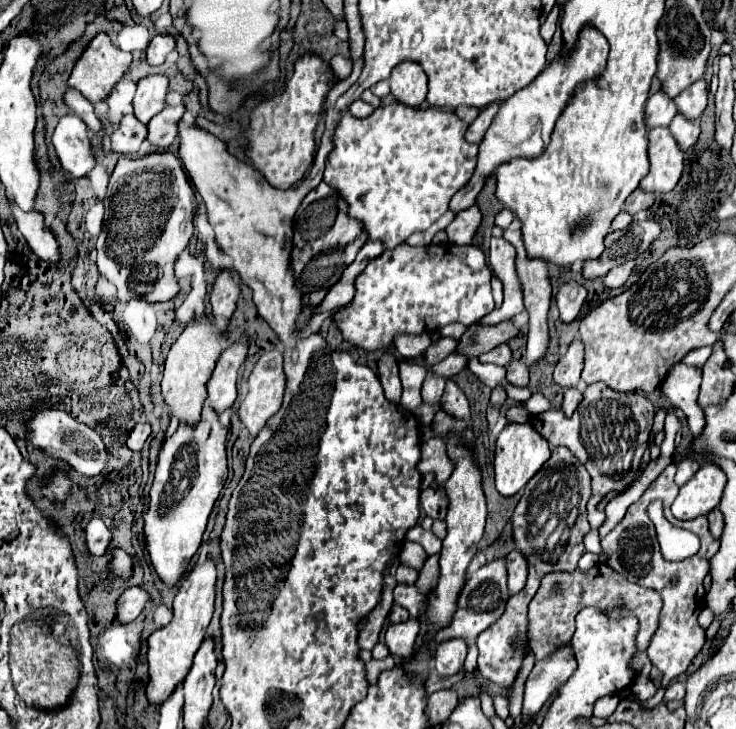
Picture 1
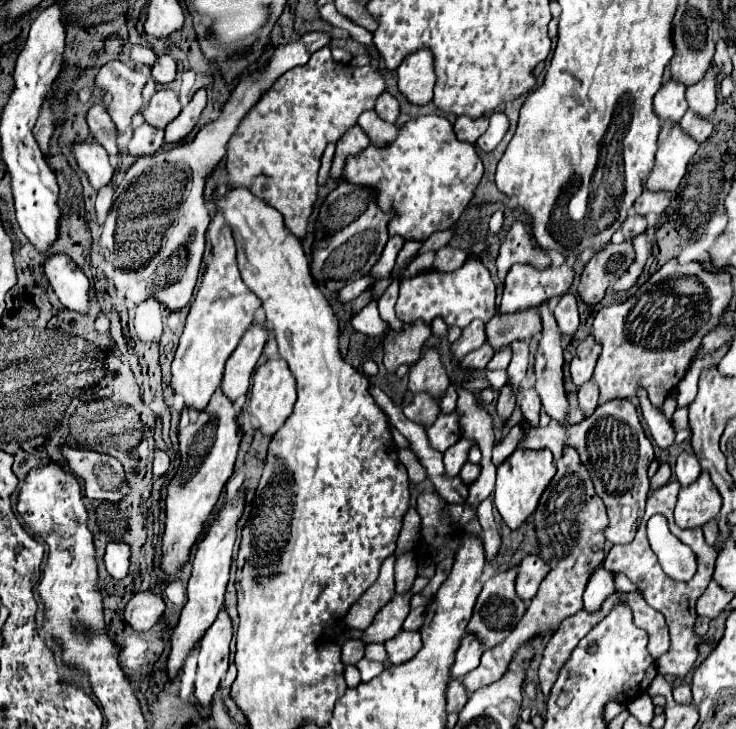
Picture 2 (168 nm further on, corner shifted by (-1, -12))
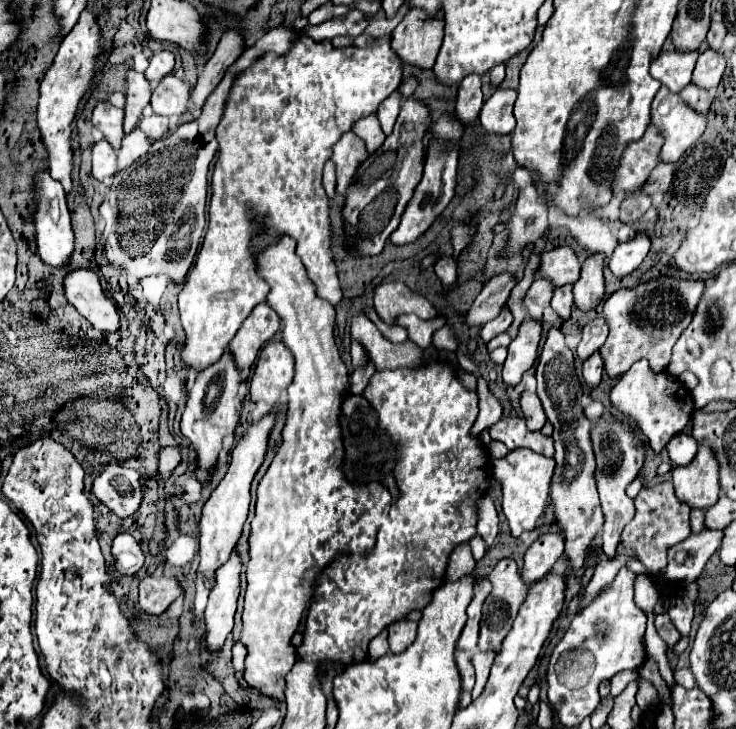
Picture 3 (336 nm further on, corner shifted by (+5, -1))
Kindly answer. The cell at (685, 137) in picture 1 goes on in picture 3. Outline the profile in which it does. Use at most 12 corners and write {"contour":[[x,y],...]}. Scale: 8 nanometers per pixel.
{"contour":[[692,83],[682,89],[680,97],[698,113],[710,111],[708,91]]}

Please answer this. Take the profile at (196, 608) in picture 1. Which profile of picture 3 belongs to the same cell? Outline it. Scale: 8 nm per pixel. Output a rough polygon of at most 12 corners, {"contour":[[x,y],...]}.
{"contour":[[274,415],[250,425],[202,507],[196,577],[214,585],[248,517]]}

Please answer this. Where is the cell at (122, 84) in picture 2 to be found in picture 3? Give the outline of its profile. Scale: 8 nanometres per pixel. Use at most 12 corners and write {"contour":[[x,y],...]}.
{"contour":[[126,73],[124,131],[138,123],[142,107],[150,101],[144,73]]}

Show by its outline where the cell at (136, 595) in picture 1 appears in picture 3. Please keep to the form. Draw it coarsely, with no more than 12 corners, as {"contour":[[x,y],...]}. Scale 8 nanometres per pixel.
{"contour":[[144,577],[140,607],[160,615],[182,595],[174,577]]}

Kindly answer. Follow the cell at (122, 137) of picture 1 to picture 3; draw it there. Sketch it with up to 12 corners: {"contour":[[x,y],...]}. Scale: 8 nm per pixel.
{"contour":[[168,117],[140,119],[138,127],[156,141],[168,129]]}

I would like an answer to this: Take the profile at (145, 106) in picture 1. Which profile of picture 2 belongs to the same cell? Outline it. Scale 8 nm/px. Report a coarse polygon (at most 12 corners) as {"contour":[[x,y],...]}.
{"contour":[[156,92],[142,110],[148,124],[166,128],[182,112],[178,94]]}

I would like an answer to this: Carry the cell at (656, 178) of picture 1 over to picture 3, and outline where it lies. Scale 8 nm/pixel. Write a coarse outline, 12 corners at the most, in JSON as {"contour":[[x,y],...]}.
{"contour":[[662,85],[652,123],[664,137],[660,161],[676,163],[704,133],[694,113]]}

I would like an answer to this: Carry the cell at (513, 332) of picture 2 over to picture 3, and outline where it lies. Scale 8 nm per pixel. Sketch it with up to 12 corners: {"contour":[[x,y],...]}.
{"contour":[[534,279],[522,305],[530,317],[542,320],[554,287]]}

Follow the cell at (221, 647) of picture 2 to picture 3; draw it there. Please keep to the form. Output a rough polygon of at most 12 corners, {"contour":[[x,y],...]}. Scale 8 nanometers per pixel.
{"contour":[[236,553],[216,571],[206,607],[206,653],[220,653],[240,595]]}

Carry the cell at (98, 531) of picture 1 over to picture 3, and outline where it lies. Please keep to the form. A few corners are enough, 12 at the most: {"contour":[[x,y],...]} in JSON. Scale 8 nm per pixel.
{"contour":[[130,533],[112,541],[114,569],[134,575],[144,553]]}

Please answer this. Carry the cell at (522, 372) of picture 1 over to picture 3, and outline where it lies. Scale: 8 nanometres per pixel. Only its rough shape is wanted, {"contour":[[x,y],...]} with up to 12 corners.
{"contour":[[522,391],[520,409],[528,429],[546,423],[536,393]]}

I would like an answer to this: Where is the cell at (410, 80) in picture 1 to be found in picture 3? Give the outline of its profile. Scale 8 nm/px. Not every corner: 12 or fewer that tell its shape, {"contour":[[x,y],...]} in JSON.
{"contour":[[408,11],[390,35],[408,65],[432,69],[442,13]]}

